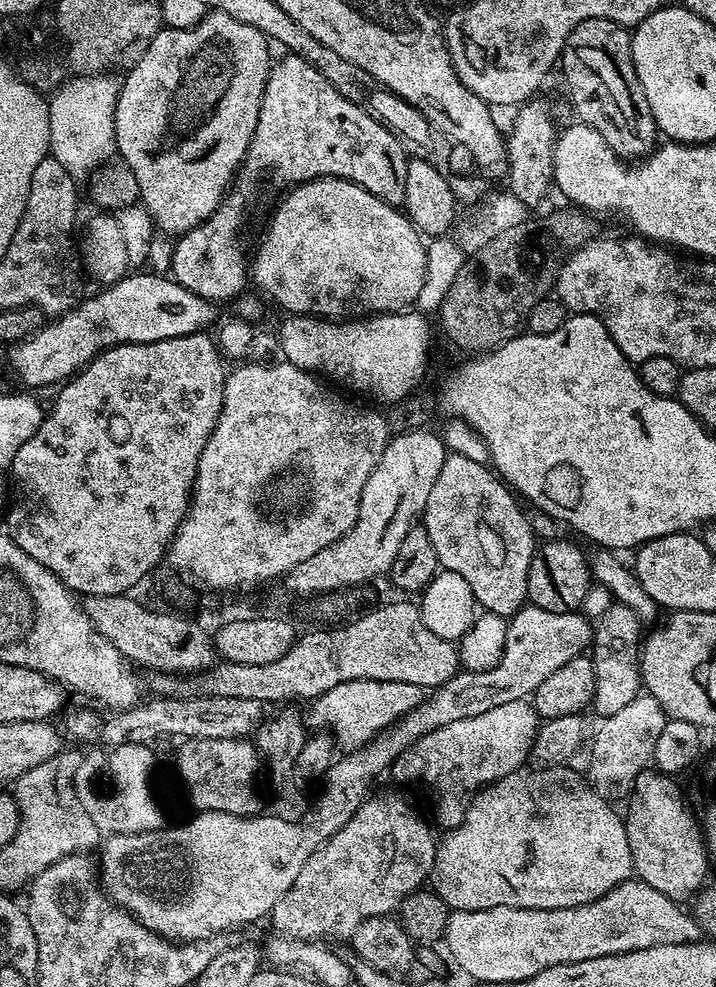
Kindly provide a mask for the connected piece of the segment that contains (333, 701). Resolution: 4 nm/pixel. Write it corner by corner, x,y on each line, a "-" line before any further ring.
342,682
334,686
334,690
326,690
326,694
311,701
309,708
312,709
308,712
308,720
306,716
306,724
312,730
327,729
337,745
345,744
345,749
355,750
367,746
381,732
401,720
407,712
415,710
424,699
425,689
410,682

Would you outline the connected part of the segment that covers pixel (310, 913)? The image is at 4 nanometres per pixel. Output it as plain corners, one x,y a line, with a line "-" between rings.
396,792
375,796
364,801
358,814
354,814
354,818
350,818
338,834
324,841
314,850
314,854
310,854
298,878
294,878
294,886
278,898
270,913
270,921
277,928
277,933
305,942
347,941
363,920
395,913
407,896
417,891
423,880
425,883
431,877
438,847
438,836
432,833
433,825
428,825

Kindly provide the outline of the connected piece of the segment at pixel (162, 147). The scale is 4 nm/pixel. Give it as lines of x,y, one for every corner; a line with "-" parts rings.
212,10
202,18
202,22
198,22
198,26
193,28
178,30
177,28
161,27
159,34
152,39
150,46
146,46
146,50
140,55
134,67
127,69
125,76
128,77
123,77
114,114
116,152
119,159
128,164
130,170
134,170
134,178
138,178
142,206
152,216
155,227
161,233
172,238
183,236
191,228
197,228
199,224
210,219
225,199
226,193
229,191
228,183
231,180
233,183
234,177
239,173
244,157
248,155
250,142
254,138
254,130
258,126
258,110
262,106
268,71
273,66
273,61
268,60
268,47
270,47
268,37
262,35
258,30
254,30
254,26
250,26
246,22
238,22
238,18
230,18
230,14

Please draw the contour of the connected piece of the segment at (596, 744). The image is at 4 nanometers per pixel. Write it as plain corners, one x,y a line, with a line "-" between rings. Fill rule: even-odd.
641,694
634,698
634,702
630,702
622,710
618,710
618,714
610,714
599,721
600,725
597,726
596,733
593,736
591,733
590,736
590,744
592,740
592,761
588,764
588,776
586,772
586,780
603,800
617,802
616,800
621,799
620,801
623,801
632,795
634,778
638,778
641,770
652,764
654,745
656,745
658,737
662,734
662,726
665,719
662,706
658,706
658,702
654,697

